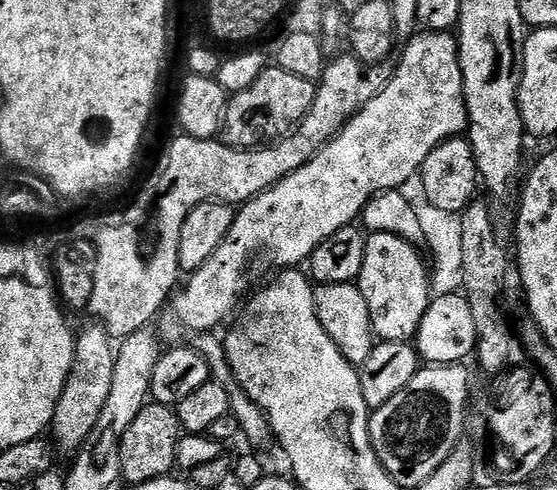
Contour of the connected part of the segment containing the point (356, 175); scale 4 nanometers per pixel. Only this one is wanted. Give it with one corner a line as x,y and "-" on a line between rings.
422,30
405,41
403,48
406,49
402,52
402,61
387,79
381,96
373,96
368,106
361,108
342,127
341,132
337,132
304,166
300,166
300,170
288,174
288,178
272,185
258,196
253,196
248,203
237,209
232,230
228,230
228,238
224,238
216,254
212,254
212,258
208,258
204,266
189,273
187,280
190,281
187,282
186,289
184,284
169,305
168,312
174,315
175,322
184,331
196,332
195,334
213,333
217,324
224,323
226,319
229,321
239,311
247,295
250,271
254,267
264,267
266,260
275,264
275,269
278,270
305,265
312,253
325,240
332,238
336,230
351,227
374,196
400,189
408,178
421,173
422,163
428,158
428,154
432,154
432,150
436,150
436,146
446,140
461,137
467,131
464,78
460,70
457,35

